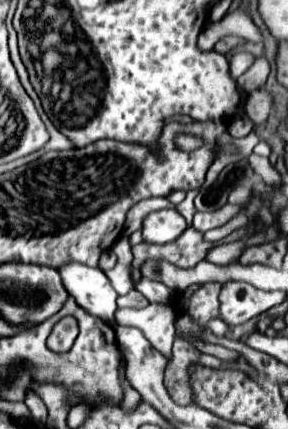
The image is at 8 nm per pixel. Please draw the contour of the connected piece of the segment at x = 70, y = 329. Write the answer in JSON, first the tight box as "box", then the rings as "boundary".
{"box":[48,316,78,352],"boundary":[[[73,316],[62,318],[62,320],[54,326],[52,334],[48,336],[48,346],[50,346],[50,350],[54,350],[54,352],[66,352],[66,350],[70,350],[70,346],[74,344],[78,333],[77,321]]]}

